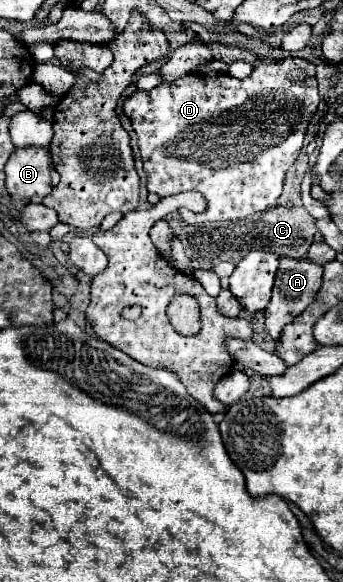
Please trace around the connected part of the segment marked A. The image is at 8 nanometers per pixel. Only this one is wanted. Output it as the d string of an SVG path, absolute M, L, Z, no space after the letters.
M285 257L281 261L281 267L275 277L273 297L267 305L267 309L263 311L265 313L265 327L267 327L269 335L273 337L273 341L279 341L283 327L287 323L291 323L297 315L301 315L315 301L321 283L323 283L323 267L321 265L315 265L315 263L309 263L303 259L297 261L297 259L289 259L289 257Z

